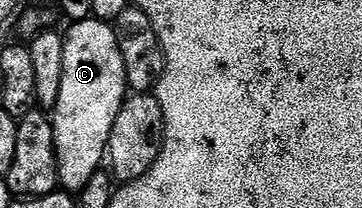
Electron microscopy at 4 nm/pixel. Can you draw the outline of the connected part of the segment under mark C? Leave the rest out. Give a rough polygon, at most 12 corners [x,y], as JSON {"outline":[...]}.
{"outline":[[116,31],[64,34],[51,111],[60,186],[105,165],[129,93]]}

